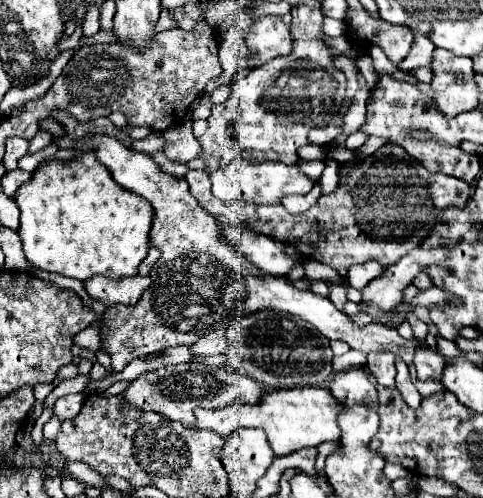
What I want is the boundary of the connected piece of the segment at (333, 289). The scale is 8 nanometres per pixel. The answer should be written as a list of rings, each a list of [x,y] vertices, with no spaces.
[[[328,284],[330,288],[330,300],[340,308],[346,304],[346,286],[340,286],[340,284]]]

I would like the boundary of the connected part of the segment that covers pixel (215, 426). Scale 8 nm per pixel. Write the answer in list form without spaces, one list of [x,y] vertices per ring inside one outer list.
[[[304,384],[290,390],[276,390],[276,392],[264,392],[256,404],[242,404],[232,402],[224,408],[204,410],[196,408],[196,430],[212,430],[218,436],[228,436],[236,428],[262,428],[266,432],[268,444],[272,446],[276,456],[292,454],[302,448],[318,446],[326,440],[338,440],[340,428],[338,428],[338,408],[332,408],[332,394],[328,394],[328,388],[322,384]]]

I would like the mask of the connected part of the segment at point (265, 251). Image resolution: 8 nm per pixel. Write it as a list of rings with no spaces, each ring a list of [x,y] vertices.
[[[222,224],[222,232],[236,242],[238,246],[242,246],[248,254],[248,260],[262,268],[268,274],[278,274],[278,276],[286,276],[298,262],[278,244],[274,244],[268,236],[264,234],[256,234],[254,230],[236,230],[232,226]]]

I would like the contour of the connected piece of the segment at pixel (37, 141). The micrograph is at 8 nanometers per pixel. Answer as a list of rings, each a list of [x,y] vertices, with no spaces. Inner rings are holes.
[[[40,130],[32,140],[30,140],[30,148],[28,148],[28,154],[36,154],[38,150],[42,150],[42,148],[46,148],[46,146],[50,146],[52,142],[56,142],[56,138],[50,134],[50,132],[46,132],[46,130]]]

